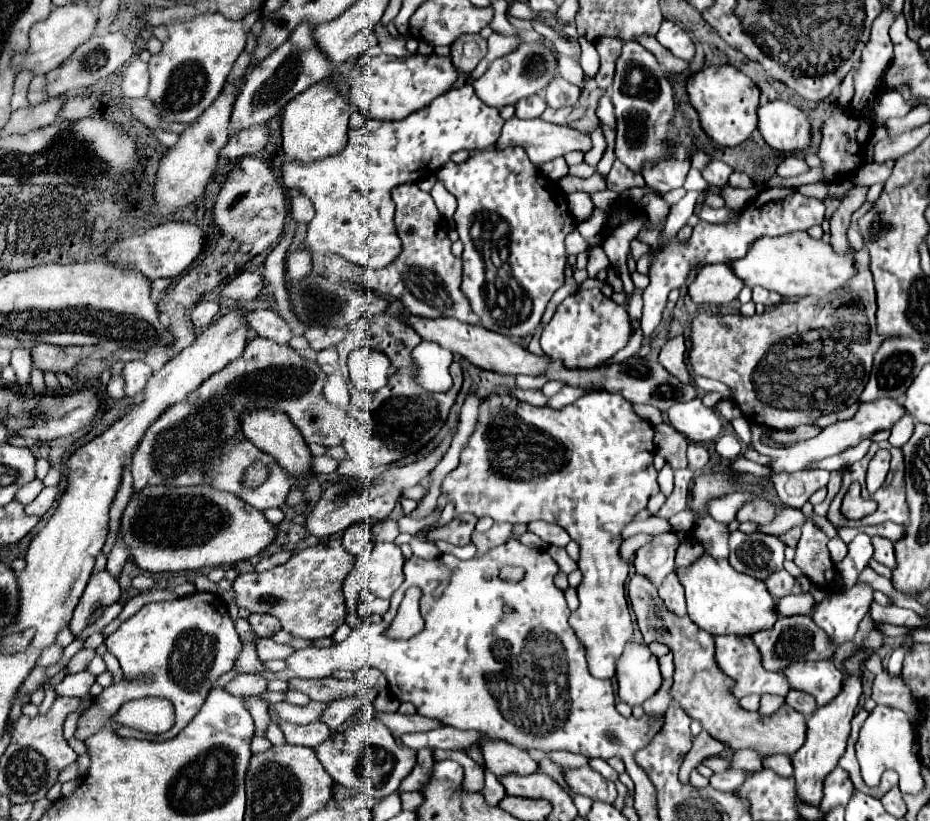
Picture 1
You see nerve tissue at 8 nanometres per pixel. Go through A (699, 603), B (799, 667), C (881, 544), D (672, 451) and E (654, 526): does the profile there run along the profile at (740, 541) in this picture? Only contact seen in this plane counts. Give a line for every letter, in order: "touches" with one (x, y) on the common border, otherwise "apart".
A: touches (742, 572)
B: apart
C: apart
D: apart
E: apart

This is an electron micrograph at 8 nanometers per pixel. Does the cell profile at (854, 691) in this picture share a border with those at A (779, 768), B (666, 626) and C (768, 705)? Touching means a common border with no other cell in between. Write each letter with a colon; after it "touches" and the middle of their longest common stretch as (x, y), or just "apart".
A: touches (792, 767)
B: touches (804, 740)
C: apart

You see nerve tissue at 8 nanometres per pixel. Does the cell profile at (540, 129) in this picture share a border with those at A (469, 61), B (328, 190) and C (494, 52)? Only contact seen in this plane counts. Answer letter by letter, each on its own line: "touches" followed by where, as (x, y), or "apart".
A: apart
B: touches (500, 133)
C: apart

